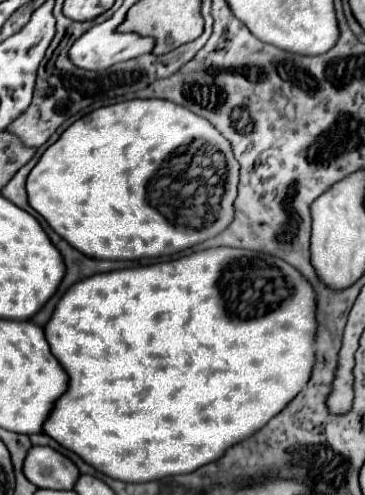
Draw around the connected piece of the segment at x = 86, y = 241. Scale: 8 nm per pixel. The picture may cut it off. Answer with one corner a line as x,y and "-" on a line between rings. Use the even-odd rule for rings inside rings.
126,100
112,106
102,106
92,110
90,114
82,116
74,124
70,124
62,136
44,150
38,164
30,170
26,180
28,190
28,204
48,222
48,226
60,234
72,248
80,250
82,254
98,260
140,260
140,258
158,258
158,256
170,256
176,252
182,252
194,244
200,244
216,234
220,234
230,222
232,222
232,204
236,198
236,186
238,186
238,170
240,164
236,162
230,142
220,136
216,128
202,116
196,116
184,106
172,104
168,100

